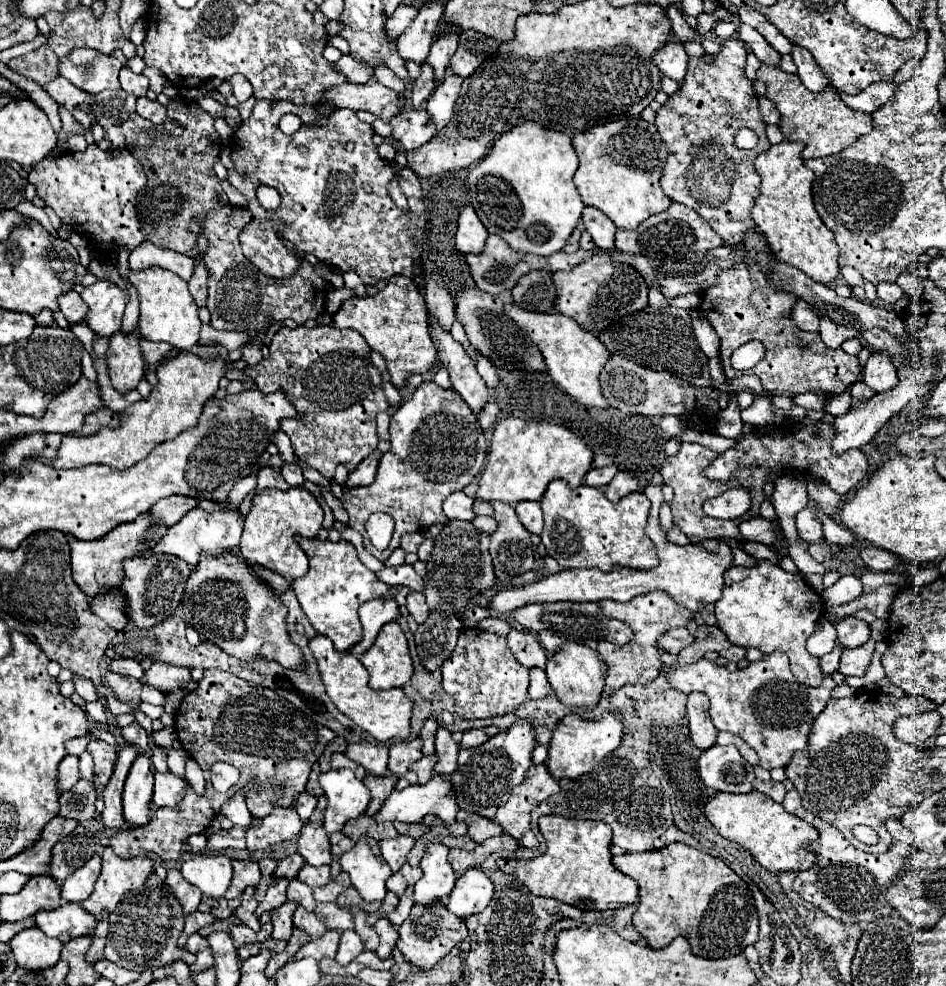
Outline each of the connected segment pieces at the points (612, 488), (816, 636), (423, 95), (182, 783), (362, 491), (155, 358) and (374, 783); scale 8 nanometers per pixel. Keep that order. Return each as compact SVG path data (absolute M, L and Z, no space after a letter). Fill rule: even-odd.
M618 472L612 482L608 484L604 496L610 500L610 502L618 502L620 498L632 494L638 490L638 480L634 480L634 476L630 476L628 472Z
M822 618L816 624L816 632L808 638L806 648L812 656L824 656L832 651L836 646L836 636L834 636L834 624Z
M422 64L422 74L418 80L414 80L412 84L412 102L410 106L414 108L422 108L424 102L432 96L436 84L434 84L434 70L428 66L428 64Z
M154 772L154 796L152 796L152 804L156 808L160 806L174 806L178 804L184 794L186 794L186 780L172 774L172 772Z
M422 382L416 388L416 392L412 394L412 398L398 406L398 410L394 412L394 416L390 420L390 436L392 436L392 448L380 460L376 480L370 486L360 486L360 488L352 488L352 490L344 488L344 496L342 496L344 508L352 516L352 528L358 530L364 536L364 548L382 562L386 562L388 556L394 552L402 534L420 532L420 530L426 530L432 524L438 524L438 522L444 524L446 522L446 518L442 516L442 502L452 492L462 490L464 486L468 486L470 482L476 480L476 476L482 470L482 464L484 464L484 458L486 458L486 448L488 448L484 432L478 424L478 418L474 416L470 406L462 400L462 396L458 396L458 392L454 392L454 390L446 392L434 382ZM374 512L384 512L384 514L392 516L394 522L396 522L394 536L392 536L390 546L386 550L376 550L370 544L370 538L364 530L364 522Z
M142 338L142 356L144 356L146 364L150 364L150 368L156 368L170 350L172 350L172 346L166 342L150 342L150 340Z
M388 774L384 778L378 778L378 776L366 776L364 778L364 784L366 784L366 788L372 794L370 804L366 808L366 814L368 816L374 816L374 812L378 812L378 808L382 806L382 800L386 800L386 796L390 796L390 792L394 790L396 780L398 778L394 774Z

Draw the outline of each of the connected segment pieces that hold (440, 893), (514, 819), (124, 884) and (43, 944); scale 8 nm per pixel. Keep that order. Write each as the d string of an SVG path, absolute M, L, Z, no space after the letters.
M432 842L430 848L426 850L426 854L420 862L424 876L414 886L414 902L416 904L428 906L436 900L446 898L452 892L456 874L450 868L446 856L448 856L448 848L438 842Z
M546 764L532 766L530 772L526 772L526 780L510 794L510 800L502 808L498 808L494 822L498 822L504 832L516 838L524 848L536 850L538 840L530 830L530 812L534 810L534 806L538 806L558 790L558 780L554 780L550 772L546 772Z
M110 848L102 852L102 872L94 884L94 892L80 906L100 920L102 910L114 912L126 892L140 888L150 876L154 862L150 858L118 860Z
M40 928L18 932L10 940L10 948L20 968L46 970L60 960L62 944L56 938L48 938Z

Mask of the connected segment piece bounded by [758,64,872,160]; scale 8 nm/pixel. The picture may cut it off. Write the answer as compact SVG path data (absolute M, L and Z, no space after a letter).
M762 64L758 68L758 80L762 80L768 88L766 96L774 102L776 110L780 112L778 128L790 142L804 142L802 158L822 158L830 154L838 154L848 148L858 136L864 136L872 130L872 116L864 112L854 112L842 104L838 92L834 88L822 90L822 94L814 94L802 86L796 74L784 72L780 66Z

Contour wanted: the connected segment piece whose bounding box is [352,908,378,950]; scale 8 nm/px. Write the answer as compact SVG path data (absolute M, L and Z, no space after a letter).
M354 908L352 912L354 916L354 932L362 938L364 942L364 948L366 950L376 950L378 948L378 934L366 924L366 914L364 912L358 912L358 908Z

